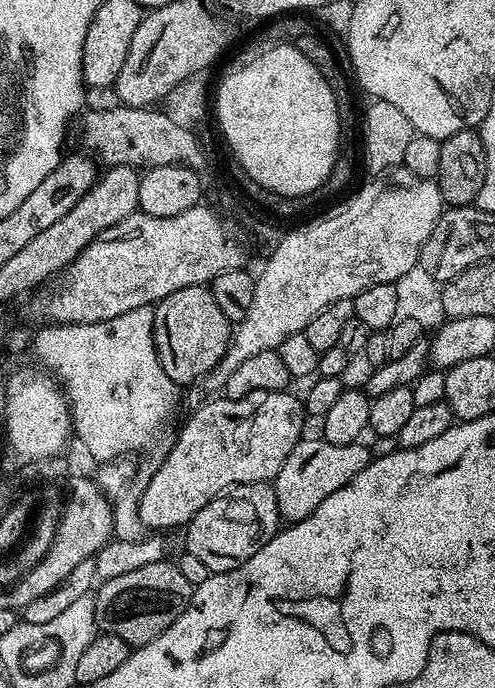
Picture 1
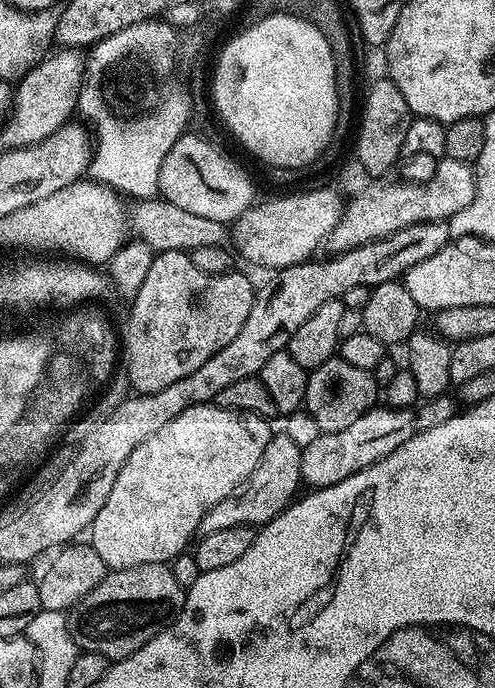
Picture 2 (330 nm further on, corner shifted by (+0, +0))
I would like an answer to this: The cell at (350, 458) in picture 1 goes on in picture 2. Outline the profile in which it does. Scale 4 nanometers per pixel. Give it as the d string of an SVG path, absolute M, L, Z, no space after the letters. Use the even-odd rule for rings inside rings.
M373 406L369 412L362 414L362 418L358 418L358 422L346 426L346 430L321 432L310 446L302 450L301 481L312 490L334 486L342 482L342 478L350 478L350 474L358 474L358 470L366 470L366 466L398 450L398 446L409 440L415 431L416 418L409 409Z

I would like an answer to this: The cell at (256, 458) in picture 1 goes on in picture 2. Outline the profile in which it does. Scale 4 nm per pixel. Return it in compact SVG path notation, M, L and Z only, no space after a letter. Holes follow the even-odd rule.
M213 402L182 410L182 414L178 414L178 418L170 418L170 422L166 422L166 426L162 426L162 430L150 434L150 438L146 438L146 442L142 442L142 446L138 446L138 450L134 450L134 454L130 454L130 458L126 458L126 466L122 466L122 470L118 470L118 478L114 478L114 490L110 490L110 498L106 498L102 510L98 510L90 529L91 546L94 550L98 550L102 562L106 562L108 569L133 568L143 564L168 564L185 551L193 543L198 530L198 522L202 522L202 518L206 518L206 514L210 510L214 510L214 506L218 506L218 502L233 495L241 486L247 485L248 480L252 477L252 471L260 465L262 454L274 435L273 429L268 429L268 424L264 420L267 419L263 415L254 412L235 412L229 408L220 408Z

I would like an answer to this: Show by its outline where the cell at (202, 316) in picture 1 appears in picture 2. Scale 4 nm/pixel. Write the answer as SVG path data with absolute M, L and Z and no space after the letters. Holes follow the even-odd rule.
M187 251L156 252L138 294L131 297L128 325L122 328L122 333L128 338L129 355L122 360L122 368L129 374L131 391L143 394L166 390L166 386L178 382L178 378L194 374L206 358L218 354L218 350L222 350L222 346L229 344L238 335L238 330L242 330L255 297L254 284L239 270L215 276L198 270Z

